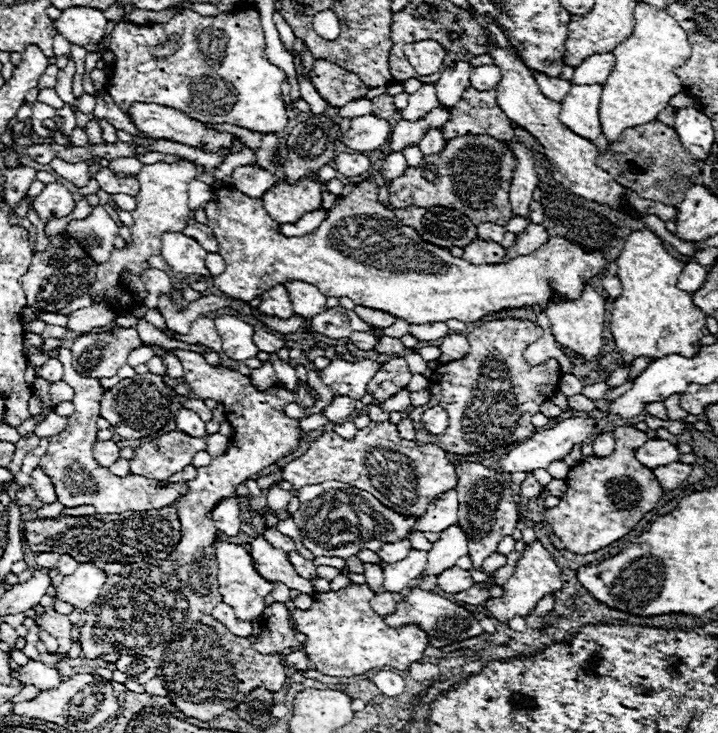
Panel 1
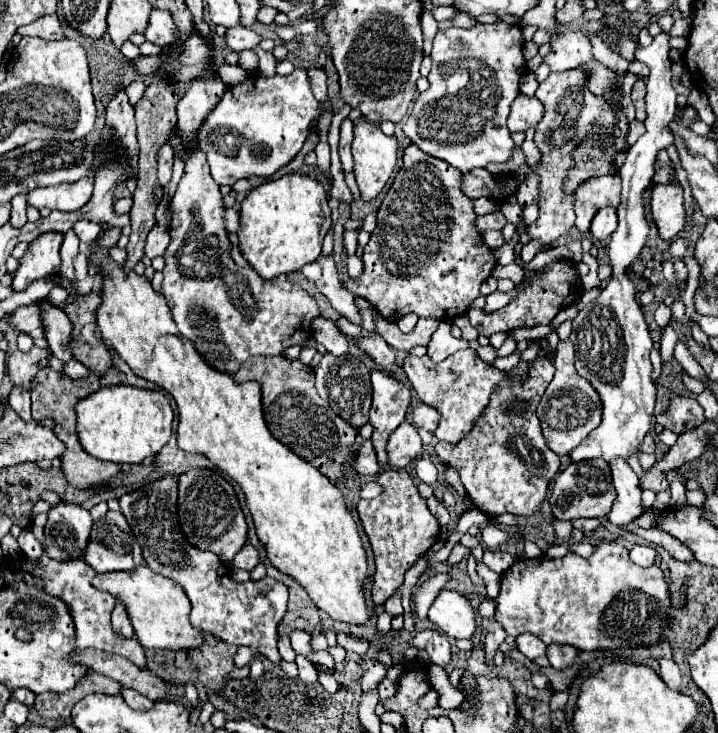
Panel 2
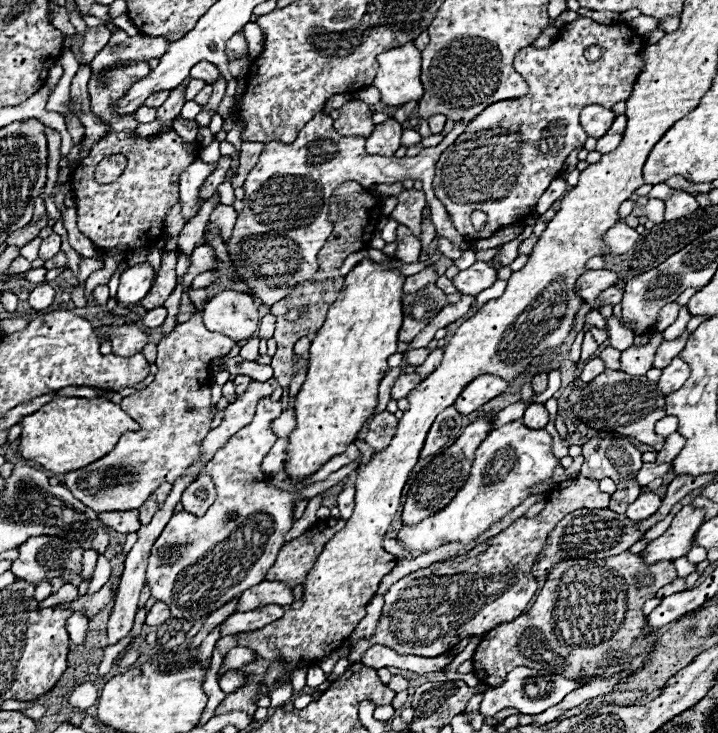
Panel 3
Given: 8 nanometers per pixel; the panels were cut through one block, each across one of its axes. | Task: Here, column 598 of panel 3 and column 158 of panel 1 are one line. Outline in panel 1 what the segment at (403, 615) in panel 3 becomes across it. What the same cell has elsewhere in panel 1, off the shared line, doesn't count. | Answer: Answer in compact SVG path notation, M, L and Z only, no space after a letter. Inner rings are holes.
M58 348L58 360L64 366L64 382L74 388L74 414L70 414L70 428L65 428L58 436L50 438L50 448L40 460L40 468L50 476L58 500L66 506L82 506L90 504L96 508L98 514L122 514L122 512L138 512L138 510L152 510L172 506L174 500L186 492L186 484L170 484L168 488L156 488L156 480L142 478L142 476L114 476L108 468L100 466L92 458L92 444L96 440L96 418L100 416L100 400L106 388L102 388L98 378L82 376L72 366L72 352L70 348Z

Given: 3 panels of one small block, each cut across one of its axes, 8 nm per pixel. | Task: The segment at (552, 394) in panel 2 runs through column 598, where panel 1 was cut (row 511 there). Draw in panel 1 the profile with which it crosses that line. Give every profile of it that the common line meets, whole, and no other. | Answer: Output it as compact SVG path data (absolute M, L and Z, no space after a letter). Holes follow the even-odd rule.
M390 420L370 422L366 428L356 430L352 440L344 440L336 432L324 432L318 436L306 454L288 462L282 468L282 478L292 484L294 490L306 484L318 484L324 480L340 480L362 488L382 500L388 508L402 514L420 516L436 494L448 492L456 486L454 466L446 452L436 444L418 444L416 440L402 440L398 426Z

